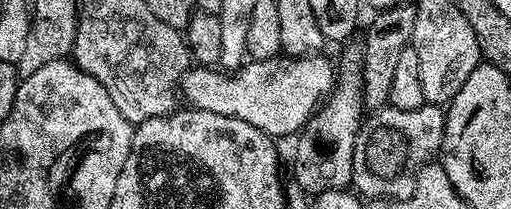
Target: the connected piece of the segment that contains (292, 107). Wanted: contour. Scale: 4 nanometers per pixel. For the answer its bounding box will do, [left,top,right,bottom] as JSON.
[180,55,335,139]

